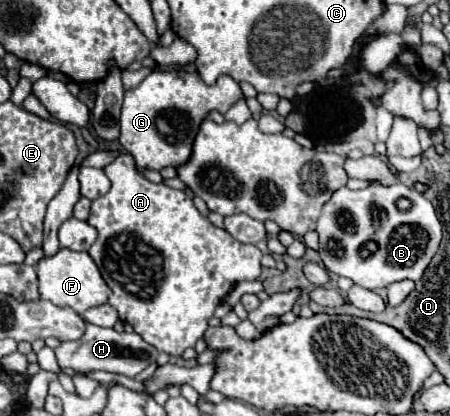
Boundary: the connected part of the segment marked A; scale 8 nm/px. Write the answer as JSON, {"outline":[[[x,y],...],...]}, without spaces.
{"outline":[[[121,154],[103,170],[111,180],[111,190],[93,200],[87,222],[99,232],[99,238],[89,248],[89,254],[111,288],[109,304],[119,312],[123,322],[131,324],[135,332],[143,336],[145,342],[153,344],[159,352],[181,356],[183,350],[195,346],[195,342],[203,338],[205,330],[209,328],[207,320],[213,316],[215,308],[221,304],[231,286],[241,280],[259,278],[263,254],[257,246],[241,244],[223,228],[213,226],[193,206],[191,198],[183,190],[149,182],[137,172],[131,154]]]}

